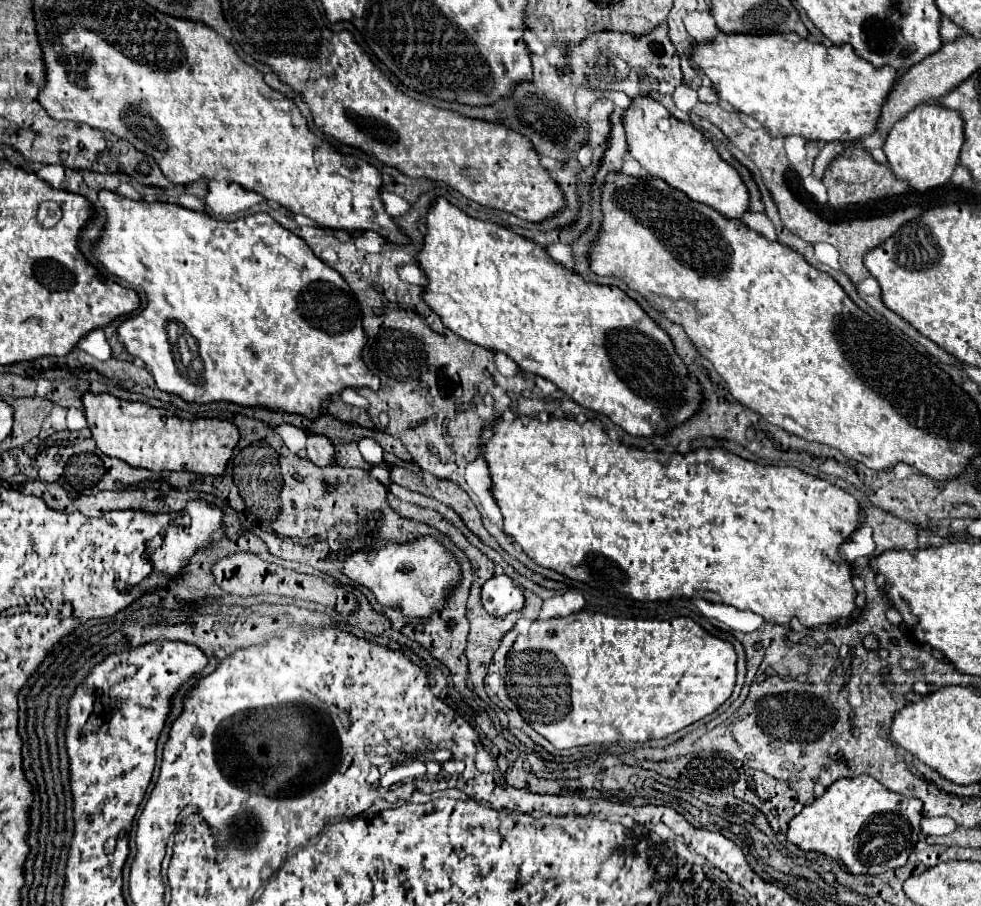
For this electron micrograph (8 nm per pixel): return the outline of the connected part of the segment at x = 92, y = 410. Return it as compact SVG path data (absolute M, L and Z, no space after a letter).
M85 391L81 395L83 401L83 411L87 417L87 425L93 433L95 445L109 457L123 459L131 467L143 467L149 471L191 471L199 475L221 475L227 467L227 461L233 453L233 447L239 441L237 427L229 419L193 419L193 421L183 421L177 415L173 415L167 409L161 407L151 407L143 401L125 401L119 397L113 397L111 393L91 393Z

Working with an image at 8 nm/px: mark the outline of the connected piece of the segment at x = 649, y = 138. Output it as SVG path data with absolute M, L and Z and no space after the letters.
M649 95L635 97L623 115L623 127L629 153L649 175L661 177L693 201L711 205L729 219L741 219L747 211L749 195L739 173L719 157L713 143L701 131L675 119L659 101Z

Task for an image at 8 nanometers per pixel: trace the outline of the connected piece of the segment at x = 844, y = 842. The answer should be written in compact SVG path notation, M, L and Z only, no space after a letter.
M859 775L859 777L835 781L831 787L827 787L827 791L821 797L817 797L811 805L805 805L803 811L791 819L787 839L803 851L819 851L823 855L833 857L837 863L841 861L841 865L849 873L877 875L877 873L905 865L921 833L919 821L921 821L921 801L919 799L899 795L883 787L873 777Z

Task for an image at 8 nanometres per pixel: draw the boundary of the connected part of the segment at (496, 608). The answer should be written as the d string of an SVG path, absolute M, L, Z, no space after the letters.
M507 575L491 577L481 589L481 603L493 617L505 617L523 607L523 591Z

